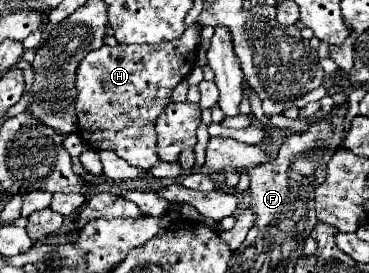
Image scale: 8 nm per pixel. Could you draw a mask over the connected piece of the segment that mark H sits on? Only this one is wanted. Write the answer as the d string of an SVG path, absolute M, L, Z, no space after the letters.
M189 27L175 43L159 45L103 45L85 55L77 67L77 121L79 135L93 149L115 151L129 165L149 171L157 159L155 121L171 101L171 91L195 67L199 29Z

